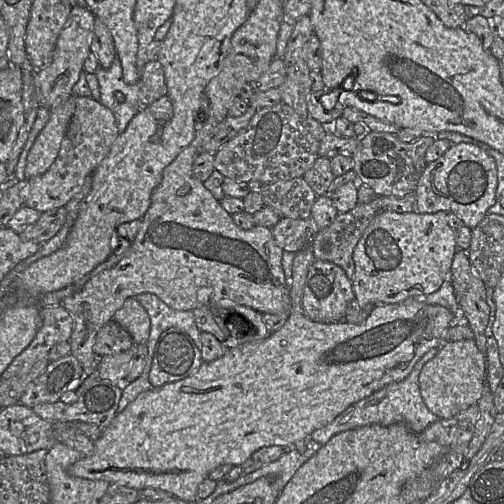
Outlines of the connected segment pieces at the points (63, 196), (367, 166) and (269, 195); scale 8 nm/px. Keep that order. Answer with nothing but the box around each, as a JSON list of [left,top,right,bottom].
[[25,97,119,213],[352,132,435,197],[260,177,317,219]]

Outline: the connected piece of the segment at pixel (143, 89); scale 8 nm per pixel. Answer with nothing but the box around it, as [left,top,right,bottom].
[139,60,167,110]

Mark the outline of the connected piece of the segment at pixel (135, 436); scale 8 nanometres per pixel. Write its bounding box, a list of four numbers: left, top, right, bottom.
[68,243,457,502]

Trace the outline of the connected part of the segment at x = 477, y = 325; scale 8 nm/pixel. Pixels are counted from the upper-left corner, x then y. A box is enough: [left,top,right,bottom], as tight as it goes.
[449,249,490,354]

